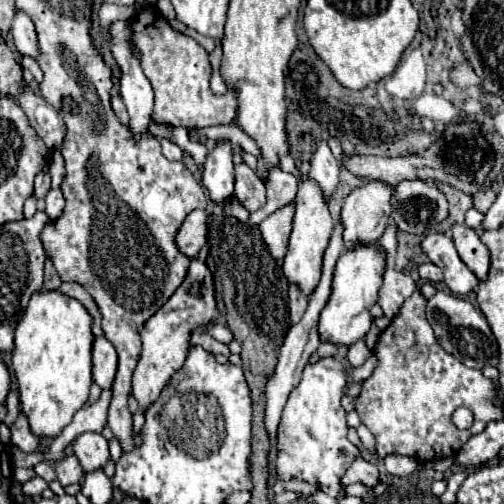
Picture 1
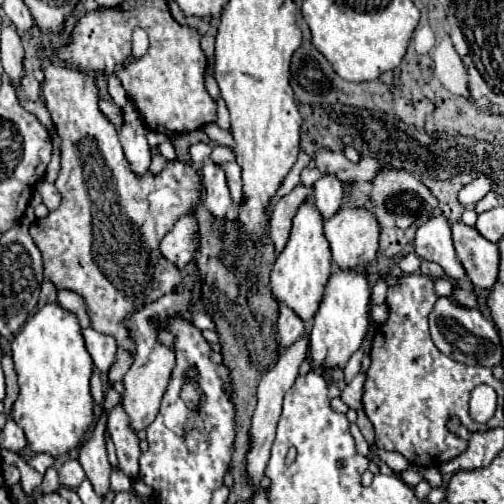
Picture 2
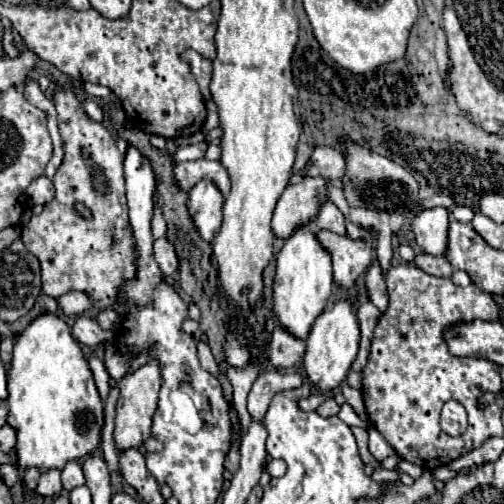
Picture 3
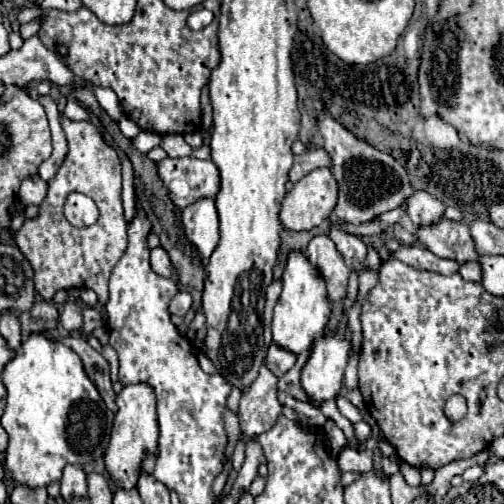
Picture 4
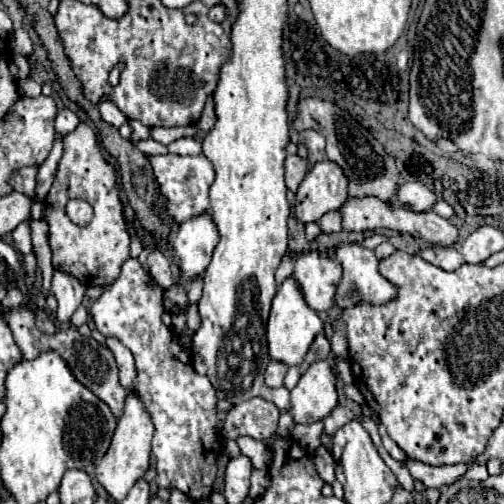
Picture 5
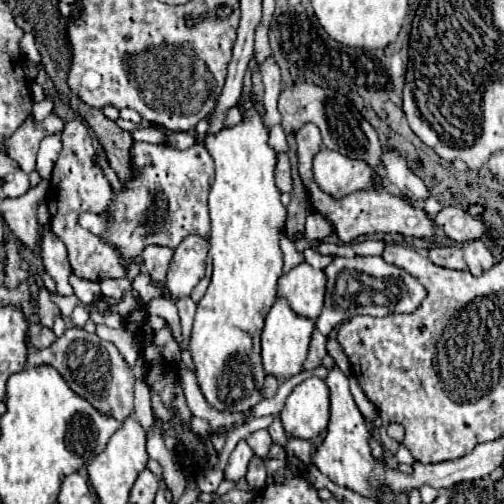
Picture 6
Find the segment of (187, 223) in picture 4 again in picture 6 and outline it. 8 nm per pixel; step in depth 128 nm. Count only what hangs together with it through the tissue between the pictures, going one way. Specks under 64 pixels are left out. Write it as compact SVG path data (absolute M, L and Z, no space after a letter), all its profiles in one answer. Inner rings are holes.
M198 234L186 236L178 244L170 260L166 288L174 296L190 296L194 286L204 278L206 258L208 258L208 240Z

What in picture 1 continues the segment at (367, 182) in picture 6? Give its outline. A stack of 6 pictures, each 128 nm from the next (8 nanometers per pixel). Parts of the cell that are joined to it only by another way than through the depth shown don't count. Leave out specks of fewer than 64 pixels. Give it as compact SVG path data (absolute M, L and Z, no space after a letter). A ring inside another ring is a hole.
M288 204L288 206L276 210L272 216L268 216L260 224L262 238L264 238L270 254L278 262L282 262L282 258L286 256L288 236L290 236L290 230L292 230L292 218L294 218L294 206Z

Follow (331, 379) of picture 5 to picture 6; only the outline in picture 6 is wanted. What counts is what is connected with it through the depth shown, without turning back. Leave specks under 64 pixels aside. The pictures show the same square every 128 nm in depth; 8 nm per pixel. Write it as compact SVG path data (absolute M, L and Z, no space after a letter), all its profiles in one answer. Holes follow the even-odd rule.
M316 376L300 382L290 392L280 418L292 438L314 438L330 420L330 392L326 382Z

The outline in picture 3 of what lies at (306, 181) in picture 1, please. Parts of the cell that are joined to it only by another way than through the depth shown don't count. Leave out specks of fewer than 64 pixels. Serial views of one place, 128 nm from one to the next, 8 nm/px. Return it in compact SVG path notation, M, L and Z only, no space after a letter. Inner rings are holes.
M298 226L294 234L284 242L278 258L276 258L276 274L272 284L274 294L274 314L284 328L288 328L294 336L306 340L310 326L316 316L326 308L328 298L332 294L332 260L324 246L318 242L316 234L306 226Z

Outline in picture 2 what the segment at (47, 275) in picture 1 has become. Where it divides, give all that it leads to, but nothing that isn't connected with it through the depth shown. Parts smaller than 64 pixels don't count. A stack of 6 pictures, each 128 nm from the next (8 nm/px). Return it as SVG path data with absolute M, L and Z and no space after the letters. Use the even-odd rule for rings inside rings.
M44 280L42 282L42 292L40 292L40 302L38 306L44 306L48 302L54 302L56 300L56 286L50 282L50 280Z

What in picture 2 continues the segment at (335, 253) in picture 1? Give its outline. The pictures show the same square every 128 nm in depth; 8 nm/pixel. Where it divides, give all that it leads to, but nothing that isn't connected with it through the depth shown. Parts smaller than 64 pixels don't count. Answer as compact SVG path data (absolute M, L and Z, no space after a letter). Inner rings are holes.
M302 334L294 344L286 346L280 352L276 366L272 370L268 370L260 380L260 386L258 386L260 398L258 398L258 406L256 406L256 412L254 412L254 418L252 418L252 448L250 448L248 458L246 458L248 460L248 476L254 484L258 484L260 478L264 476L264 468L268 464L270 448L272 448L272 442L274 442L274 436L276 436L276 424L278 424L278 418L280 418L282 400L284 400L286 392L292 388L292 384L296 382L300 364L304 362L306 354L308 354L308 334Z

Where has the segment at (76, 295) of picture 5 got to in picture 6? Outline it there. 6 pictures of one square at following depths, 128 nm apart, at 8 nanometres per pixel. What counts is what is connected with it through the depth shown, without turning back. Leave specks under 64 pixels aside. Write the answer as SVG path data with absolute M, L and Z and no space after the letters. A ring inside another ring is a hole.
M50 228L42 230L42 240L40 240L40 256L44 262L46 272L50 274L50 278L56 282L56 294L58 296L72 296L74 290L70 286L70 262L66 256L66 248L64 244L52 234Z

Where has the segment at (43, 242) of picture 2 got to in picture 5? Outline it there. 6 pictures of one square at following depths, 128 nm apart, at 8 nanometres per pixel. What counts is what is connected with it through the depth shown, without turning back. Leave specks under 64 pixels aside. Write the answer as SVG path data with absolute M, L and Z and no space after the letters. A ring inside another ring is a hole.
M80 124L64 138L64 156L58 164L54 184L44 202L44 220L48 222L52 266L72 274L84 286L110 286L112 280L116 280L116 272L120 272L120 264L130 258L130 234L116 184L116 170L102 156L96 134L88 124ZM70 198L82 198L92 204L92 224L80 228L68 220L64 206Z

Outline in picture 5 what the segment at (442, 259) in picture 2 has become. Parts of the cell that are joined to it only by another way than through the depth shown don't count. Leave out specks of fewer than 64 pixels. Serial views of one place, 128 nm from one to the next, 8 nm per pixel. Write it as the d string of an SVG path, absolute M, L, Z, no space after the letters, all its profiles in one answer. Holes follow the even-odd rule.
M404 182L398 188L398 200L412 212L430 212L438 198L420 182Z

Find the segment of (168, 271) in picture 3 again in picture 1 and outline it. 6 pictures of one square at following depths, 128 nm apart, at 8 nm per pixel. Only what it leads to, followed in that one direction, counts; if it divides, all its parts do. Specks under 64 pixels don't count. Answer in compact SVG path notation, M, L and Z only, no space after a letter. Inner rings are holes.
M194 210L186 216L176 236L176 244L180 252L184 252L188 258L194 258L206 244L206 238L208 238L208 216L204 210Z

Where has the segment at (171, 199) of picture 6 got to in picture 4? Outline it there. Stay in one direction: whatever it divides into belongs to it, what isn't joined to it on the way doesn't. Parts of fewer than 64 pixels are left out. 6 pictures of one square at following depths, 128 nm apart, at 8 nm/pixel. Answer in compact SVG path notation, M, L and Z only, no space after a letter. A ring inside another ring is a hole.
M194 156L166 158L158 162L158 172L178 208L204 196L212 198L220 192L220 172L212 160L200 160ZM70 194L66 198L64 214L70 224L78 228L86 228L94 224L94 200L84 194Z

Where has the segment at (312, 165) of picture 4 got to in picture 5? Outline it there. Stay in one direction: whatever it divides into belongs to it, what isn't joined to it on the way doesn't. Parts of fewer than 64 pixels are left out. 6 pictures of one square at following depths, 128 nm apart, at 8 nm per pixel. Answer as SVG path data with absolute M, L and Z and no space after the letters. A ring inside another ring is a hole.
M288 156L286 160L286 186L296 192L300 182L304 180L308 170L308 160L302 160L300 156Z

